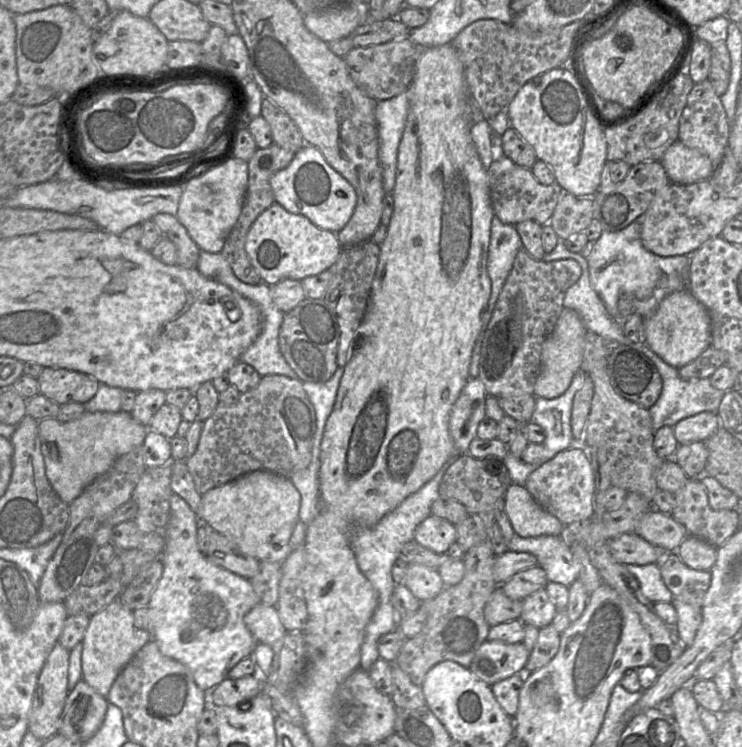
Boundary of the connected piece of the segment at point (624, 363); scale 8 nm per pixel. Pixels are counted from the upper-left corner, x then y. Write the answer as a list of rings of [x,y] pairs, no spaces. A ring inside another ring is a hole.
[[[628,345],[610,346],[610,382],[620,396],[649,409],[659,399],[663,381],[653,361]]]

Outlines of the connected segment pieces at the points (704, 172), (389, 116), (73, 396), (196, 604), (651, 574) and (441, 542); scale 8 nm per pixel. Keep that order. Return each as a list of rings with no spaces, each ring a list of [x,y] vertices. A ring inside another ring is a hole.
[[[680,141],[673,143],[660,160],[670,183],[689,185],[712,177],[715,168],[711,160]]]
[[[407,92],[377,101],[375,117],[379,137],[379,160],[382,166],[383,188],[392,192],[396,180],[397,154],[409,109]]]
[[[44,367],[37,380],[39,393],[59,405],[85,404],[94,397],[100,387],[95,378],[64,368]]]
[[[173,493],[166,546],[160,557],[164,570],[148,610],[152,622],[152,640],[157,643],[161,653],[186,666],[197,686],[205,692],[211,692],[228,677],[229,671],[239,661],[251,656],[258,642],[246,627],[244,617],[261,601],[248,579],[215,565],[199,550],[197,531],[200,524],[203,523],[186,501]]]
[[[658,563],[626,566],[636,578],[643,596],[649,602],[671,603],[673,601],[673,595],[662,579]]]
[[[429,515],[417,527],[414,540],[438,555],[444,555],[456,542],[456,527],[446,519]]]

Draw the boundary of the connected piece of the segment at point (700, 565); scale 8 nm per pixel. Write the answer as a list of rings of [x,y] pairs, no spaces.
[[[687,536],[680,544],[678,555],[694,570],[710,571],[717,559],[717,548],[693,536]]]

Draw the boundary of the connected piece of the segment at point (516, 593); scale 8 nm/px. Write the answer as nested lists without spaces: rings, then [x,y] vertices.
[[[535,565],[515,573],[509,580],[501,584],[504,594],[514,600],[523,600],[548,583],[545,571]]]

